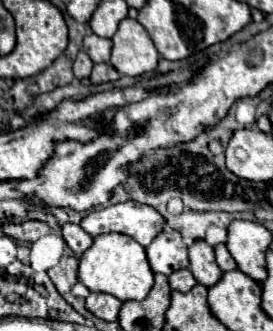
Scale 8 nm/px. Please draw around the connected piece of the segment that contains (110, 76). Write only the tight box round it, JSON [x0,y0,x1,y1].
[90,64,118,84]

